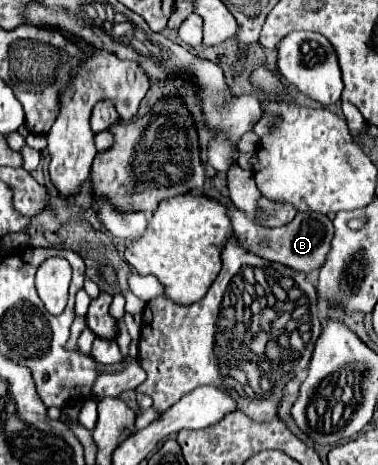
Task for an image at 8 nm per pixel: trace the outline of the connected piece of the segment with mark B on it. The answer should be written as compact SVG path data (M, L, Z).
M204 190L208 196L212 198L218 198L220 202L224 202L228 208L230 208L230 218L232 218L232 224L234 224L234 234L236 234L236 240L238 244L248 250L250 254L256 254L256 256L262 256L266 260L272 260L272 262L280 262L280 264L286 264L298 272L310 272L314 268L320 268L326 260L326 254L330 250L330 242L332 242L332 234L334 234L334 226L332 226L332 220L326 216L326 214L320 214L320 212L298 212L296 218L290 222L290 224L284 224L280 228L264 228L264 226L258 226L256 222L252 222L252 218L244 216L244 212L236 210L228 200L220 198L216 190Z

